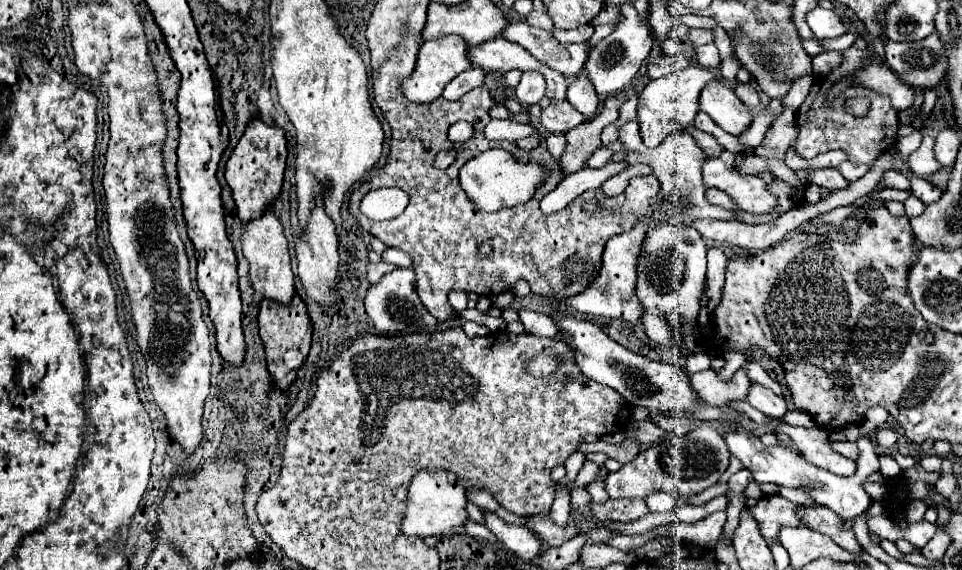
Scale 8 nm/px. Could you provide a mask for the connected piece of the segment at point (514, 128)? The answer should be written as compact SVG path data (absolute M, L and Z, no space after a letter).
M490 120L490 124L484 130L484 136L488 140L508 140L508 142L514 142L514 138L516 140L526 138L530 134L534 134L532 124L520 124L512 120Z

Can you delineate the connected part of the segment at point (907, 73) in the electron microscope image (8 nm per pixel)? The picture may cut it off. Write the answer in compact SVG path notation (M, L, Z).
M930 34L918 42L888 42L886 64L912 88L934 88L944 78L944 46L940 38Z

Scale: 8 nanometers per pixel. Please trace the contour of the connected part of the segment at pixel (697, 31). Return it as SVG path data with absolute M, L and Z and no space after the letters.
M690 28L690 36L688 36L688 44L690 46L702 46L702 44L710 44L714 42L714 34L712 30L702 30L702 28Z

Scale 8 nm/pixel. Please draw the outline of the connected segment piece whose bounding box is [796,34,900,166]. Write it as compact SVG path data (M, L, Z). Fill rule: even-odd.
M858 34L856 42L842 52L842 64L836 66L826 78L822 80L816 80L808 92L808 98L804 100L802 108L798 110L798 128L800 128L800 134L798 134L798 140L796 140L796 154L804 160L812 160L816 158L818 154L822 152L830 152L830 150L844 150L846 156L848 156L848 162L852 164L874 164L874 160L888 152L896 142L898 142L898 126L900 126L900 120L898 120L898 112L892 108L890 100L888 98L882 98L870 90L864 90L864 88L848 88L836 102L834 102L834 110L824 110L824 102L826 102L826 84L830 88L830 84L834 84L842 74L848 74L858 62L856 60L862 60L868 56L866 52L866 40ZM856 96L864 96L870 100L870 108L866 112L866 116L852 116L848 114L844 108L845 100L848 98L856 98Z

